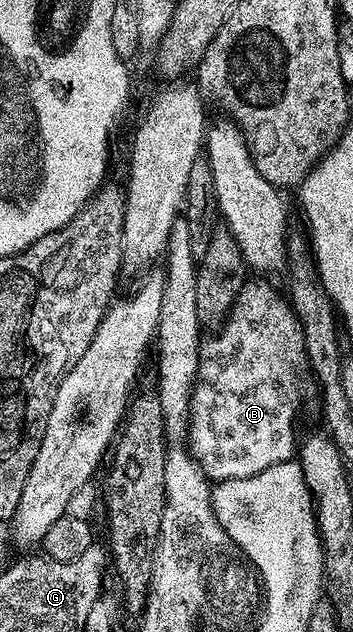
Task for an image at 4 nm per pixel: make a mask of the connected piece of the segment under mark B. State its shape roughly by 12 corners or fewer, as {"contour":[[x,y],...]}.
{"contour":[[248,280],[199,346],[186,440],[207,480],[297,453],[308,362]]}

